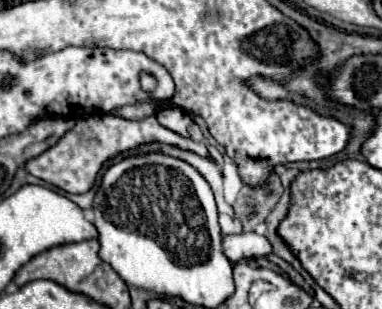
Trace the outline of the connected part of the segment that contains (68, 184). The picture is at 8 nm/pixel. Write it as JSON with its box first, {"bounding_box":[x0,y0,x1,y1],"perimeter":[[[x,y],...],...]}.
{"bounding_box":[26,113,210,193],"perimeter":[[[104,113],[104,115],[90,115],[90,117],[78,119],[74,129],[70,129],[54,147],[44,151],[36,159],[30,159],[26,163],[26,171],[38,179],[44,179],[46,183],[62,189],[62,191],[66,191],[66,193],[86,193],[94,187],[98,171],[102,169],[102,165],[108,159],[114,159],[118,153],[132,151],[138,145],[152,143],[152,141],[168,143],[178,149],[194,151],[202,157],[210,157],[208,147],[204,143],[196,143],[192,139],[186,139],[186,137],[162,127],[156,117],[146,117],[142,121],[128,121],[128,119]]]}

